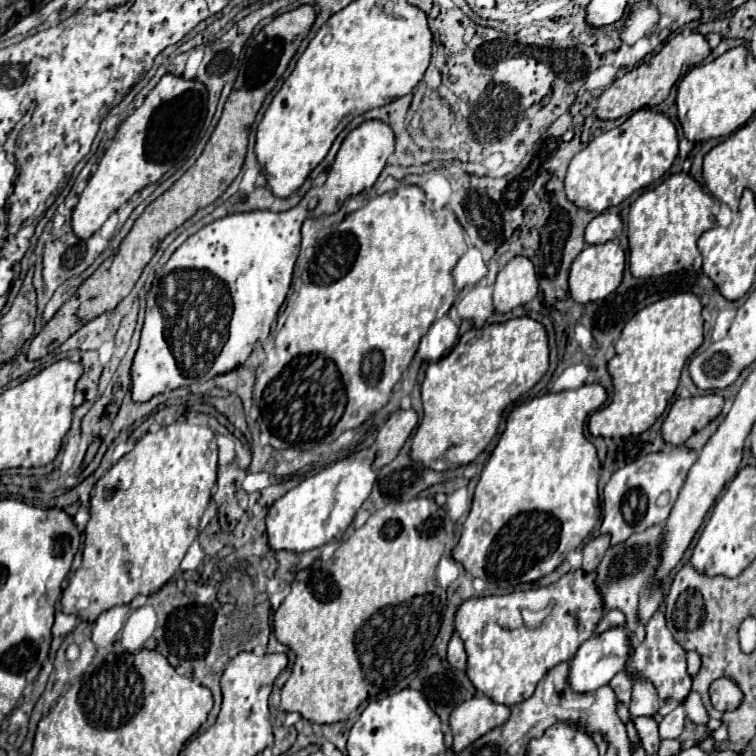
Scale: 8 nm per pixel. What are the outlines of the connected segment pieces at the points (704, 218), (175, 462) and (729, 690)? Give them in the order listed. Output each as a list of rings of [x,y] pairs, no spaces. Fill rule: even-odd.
[[[672,174],[666,178],[660,186],[646,190],[638,196],[638,200],[630,206],[628,214],[628,240],[630,240],[630,272],[634,278],[652,278],[652,276],[664,276],[678,270],[686,270],[692,266],[694,258],[700,254],[696,248],[698,238],[714,228],[718,214],[718,200],[712,198],[702,190],[702,186],[688,174]]]
[[[174,422],[140,438],[128,454],[124,454],[94,486],[90,496],[90,522],[84,530],[84,556],[80,568],[70,578],[62,596],[62,612],[76,614],[92,622],[96,614],[112,606],[130,604],[138,594],[150,596],[160,590],[180,568],[180,562],[198,536],[198,524],[204,508],[210,502],[212,486],[216,484],[218,450],[214,432],[208,426]]]
[[[720,678],[712,684],[712,706],[720,712],[736,710],[744,700],[742,690],[732,678]]]

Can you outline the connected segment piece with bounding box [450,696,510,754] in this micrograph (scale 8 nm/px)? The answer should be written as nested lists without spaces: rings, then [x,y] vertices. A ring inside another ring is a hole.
[[[474,696],[450,714],[450,728],[454,734],[454,752],[462,752],[474,740],[484,736],[510,718],[510,708],[494,704],[488,696]]]

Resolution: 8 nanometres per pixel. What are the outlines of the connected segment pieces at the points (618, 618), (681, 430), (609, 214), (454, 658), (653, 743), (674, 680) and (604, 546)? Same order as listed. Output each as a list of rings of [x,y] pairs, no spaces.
[[[608,610],[608,612],[606,612],[606,616],[604,616],[604,620],[598,624],[598,628],[596,628],[596,634],[602,634],[602,632],[606,632],[608,628],[624,626],[624,622],[626,622],[626,618],[624,618],[624,614],[622,614],[620,610]]]
[[[716,394],[678,398],[662,424],[664,442],[682,446],[694,432],[708,426],[722,412],[722,408],[724,398]]]
[[[606,210],[606,212],[598,214],[586,226],[586,242],[588,244],[604,244],[608,240],[618,238],[620,232],[622,232],[622,220],[620,220],[618,212]]]
[[[454,632],[452,640],[448,644],[448,662],[458,668],[464,670],[466,668],[466,650],[464,650],[464,642],[460,640],[460,636]]]
[[[634,718],[636,724],[636,732],[640,736],[642,748],[646,750],[646,754],[656,754],[658,744],[660,744],[660,736],[658,736],[658,724],[654,718]]]
[[[656,610],[650,622],[646,624],[646,640],[636,646],[636,654],[630,664],[630,672],[636,676],[644,676],[654,682],[658,696],[660,696],[660,714],[670,714],[680,702],[686,700],[686,696],[692,690],[692,678],[686,672],[686,652],[684,648],[674,640],[672,632],[666,628],[664,612]]]
[[[608,534],[592,538],[592,540],[584,546],[584,550],[582,550],[582,552],[584,552],[584,564],[582,564],[582,570],[584,570],[584,572],[594,572],[594,570],[598,568],[600,560],[604,558],[604,552],[608,550],[608,546],[610,546],[610,538],[608,538]]]

